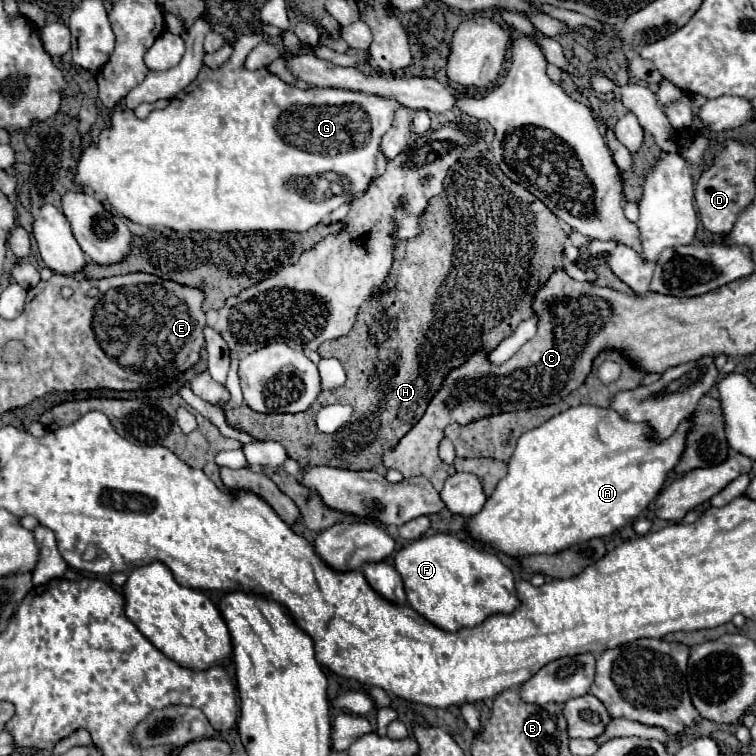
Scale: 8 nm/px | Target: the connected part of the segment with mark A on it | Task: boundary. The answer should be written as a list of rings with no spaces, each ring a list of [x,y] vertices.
[[[595,405],[569,407],[519,437],[509,459],[507,477],[499,481],[485,507],[471,517],[467,529],[477,541],[487,543],[513,559],[535,553],[559,553],[571,545],[581,545],[595,537],[607,537],[627,521],[637,519],[637,515],[657,497],[667,475],[685,451],[685,433],[689,433],[689,425],[693,425],[693,415],[681,421],[671,437],[655,441],[653,429],[647,421],[633,423],[613,409],[601,409]]]

